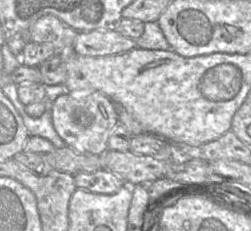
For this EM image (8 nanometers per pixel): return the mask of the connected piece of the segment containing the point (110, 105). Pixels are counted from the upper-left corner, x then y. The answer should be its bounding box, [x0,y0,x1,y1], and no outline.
[48,91,119,154]

